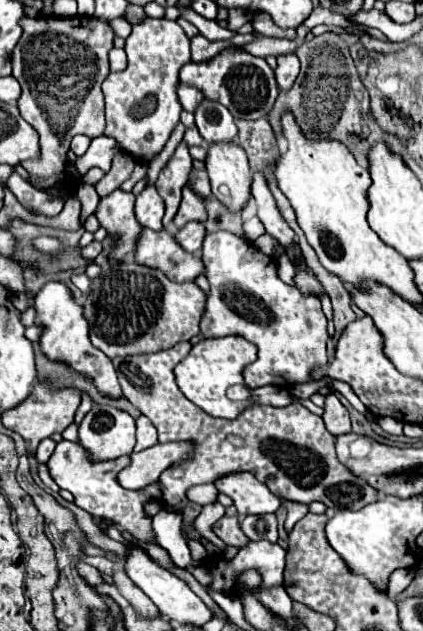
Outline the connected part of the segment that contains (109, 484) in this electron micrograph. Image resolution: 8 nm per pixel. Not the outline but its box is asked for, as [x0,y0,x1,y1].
[48,440,164,544]

